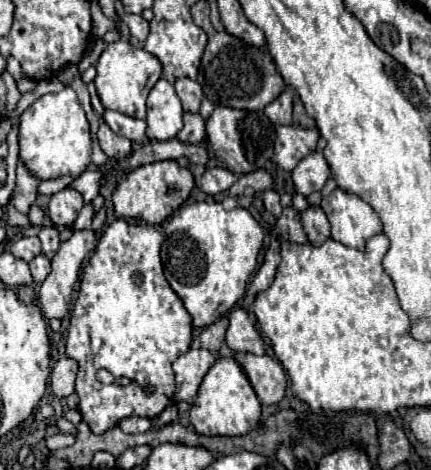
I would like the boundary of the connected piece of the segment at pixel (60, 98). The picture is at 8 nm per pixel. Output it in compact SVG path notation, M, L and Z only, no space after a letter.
M73 88L37 98L19 118L19 156L27 170L39 178L59 178L65 174L79 176L91 164L91 134L85 112L79 106Z

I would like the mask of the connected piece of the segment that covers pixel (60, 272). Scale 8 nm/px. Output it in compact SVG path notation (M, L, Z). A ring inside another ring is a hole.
M91 228L75 230L69 240L61 242L57 254L53 256L53 270L45 278L45 282L41 284L41 290L39 290L39 308L47 318L63 318L69 312L73 288L75 288L77 278L79 278L79 268L93 248L95 248L95 232Z

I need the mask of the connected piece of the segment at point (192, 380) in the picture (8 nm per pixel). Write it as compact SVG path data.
M191 348L185 354L181 354L173 362L175 380L177 380L177 390L175 390L173 400L175 402L193 400L197 396L197 390L199 390L203 376L213 366L213 362L215 362L215 356L203 348Z

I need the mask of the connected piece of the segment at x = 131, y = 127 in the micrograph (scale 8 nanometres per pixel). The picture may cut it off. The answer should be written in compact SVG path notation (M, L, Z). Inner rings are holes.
M105 110L103 112L103 120L109 124L109 128L133 142L141 142L145 140L145 120L139 120L139 118L131 118L127 114L121 114L121 112L115 112L115 110Z

